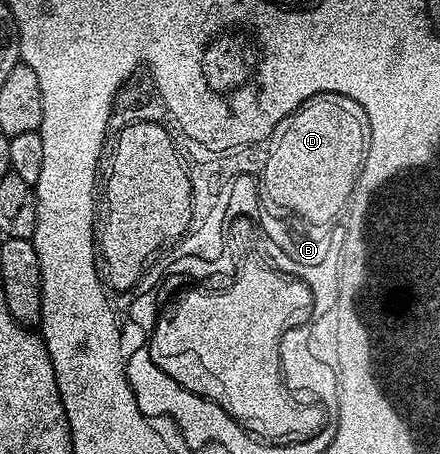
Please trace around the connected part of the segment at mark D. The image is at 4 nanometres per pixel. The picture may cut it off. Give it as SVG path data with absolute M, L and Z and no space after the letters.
M319 92L314 100L307 101L303 107L289 113L271 132L269 158L265 162L261 179L261 191L268 201L276 204L283 212L300 213L309 218L325 218L344 215L351 202L351 191L355 180L365 167L365 157L369 143L369 129L365 110L353 98L341 94Z

